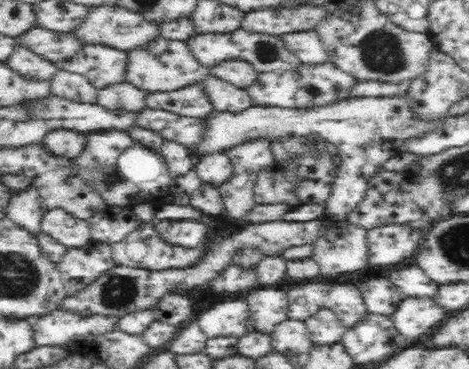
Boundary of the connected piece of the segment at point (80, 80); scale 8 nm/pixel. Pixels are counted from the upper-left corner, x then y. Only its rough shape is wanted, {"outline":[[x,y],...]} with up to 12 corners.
{"outline":[[58,69],[44,88],[53,95],[95,103],[99,89],[83,74]]}

